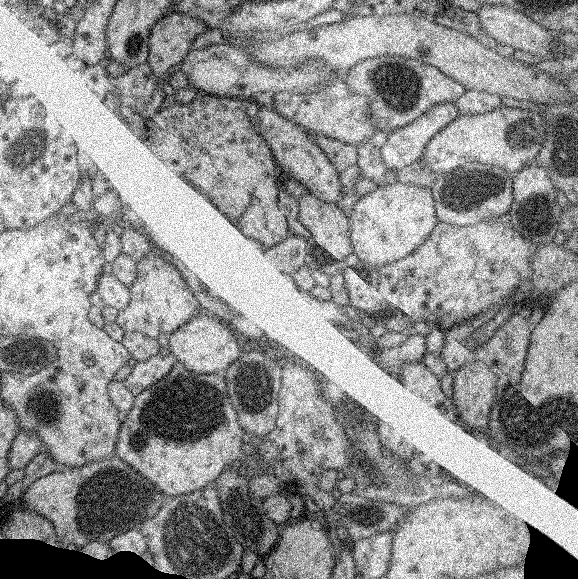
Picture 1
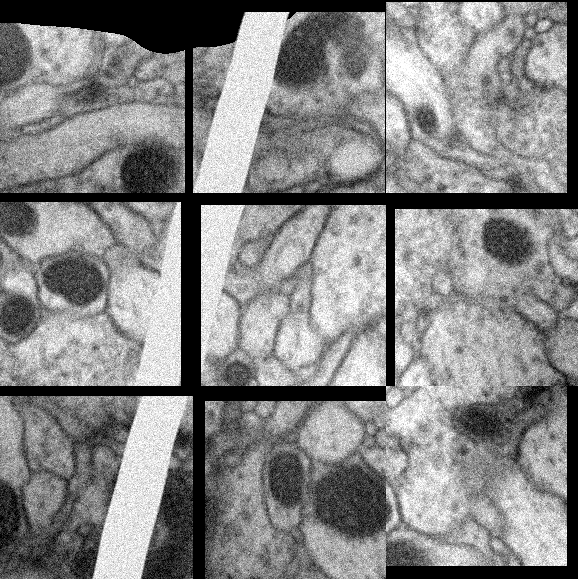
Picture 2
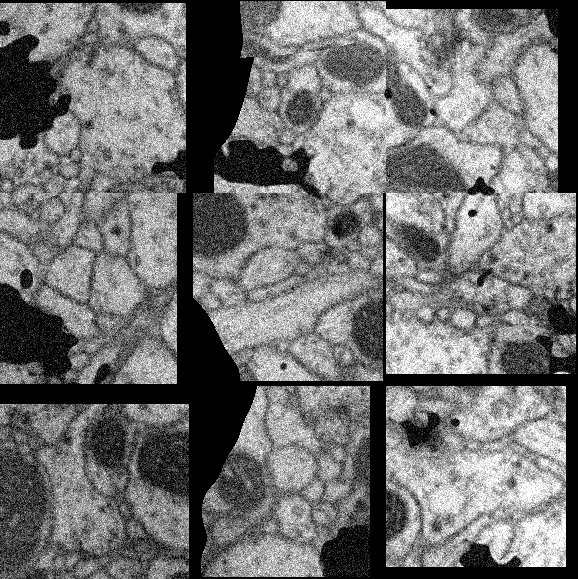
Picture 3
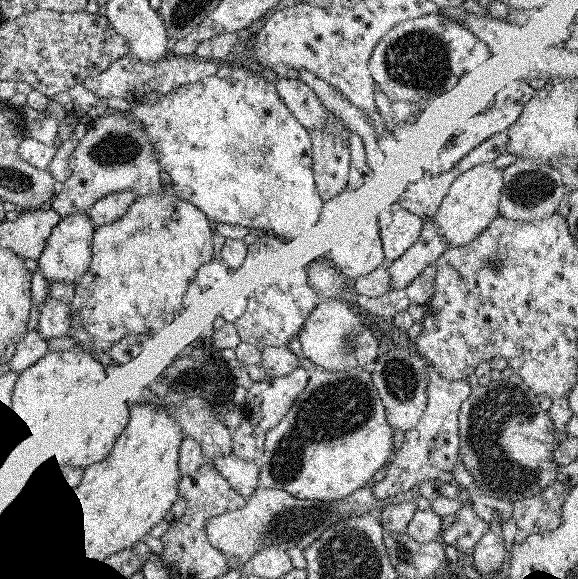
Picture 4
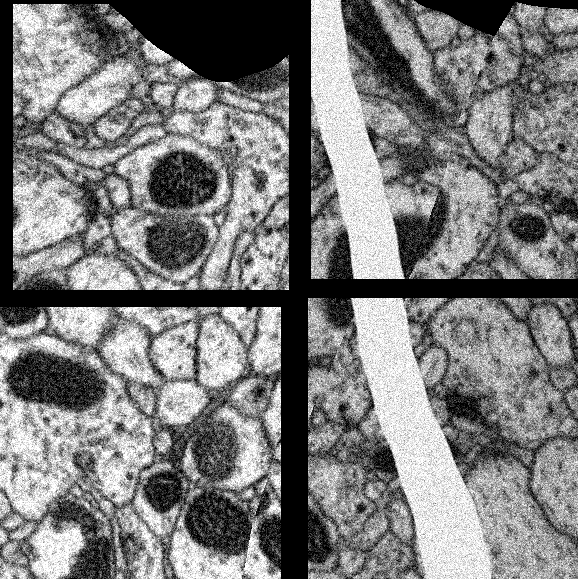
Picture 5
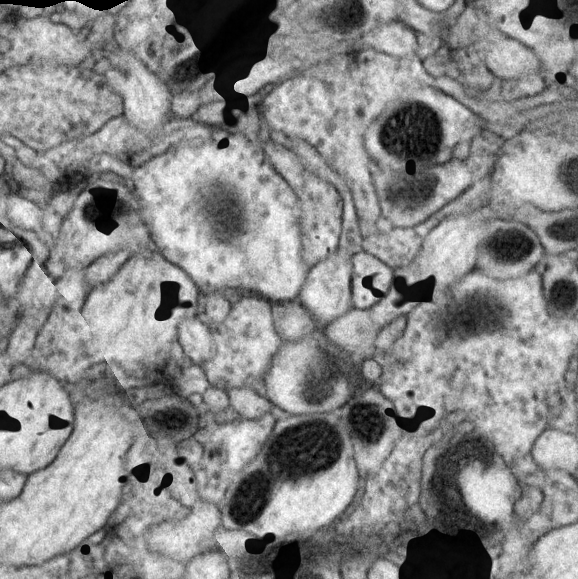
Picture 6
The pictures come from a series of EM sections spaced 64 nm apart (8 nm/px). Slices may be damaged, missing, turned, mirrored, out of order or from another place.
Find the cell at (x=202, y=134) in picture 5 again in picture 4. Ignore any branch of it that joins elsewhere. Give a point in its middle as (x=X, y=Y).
(x=332, y=43)

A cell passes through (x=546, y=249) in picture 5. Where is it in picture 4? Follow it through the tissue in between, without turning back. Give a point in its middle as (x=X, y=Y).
(x=112, y=157)

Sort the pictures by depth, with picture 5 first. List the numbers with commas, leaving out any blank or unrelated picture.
5, 6, 4, 3, 2, 1

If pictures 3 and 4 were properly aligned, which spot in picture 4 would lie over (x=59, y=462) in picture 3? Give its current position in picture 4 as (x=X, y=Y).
(x=448, y=397)

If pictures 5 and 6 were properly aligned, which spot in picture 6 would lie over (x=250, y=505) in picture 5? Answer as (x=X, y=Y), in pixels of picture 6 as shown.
(x=275, y=426)

